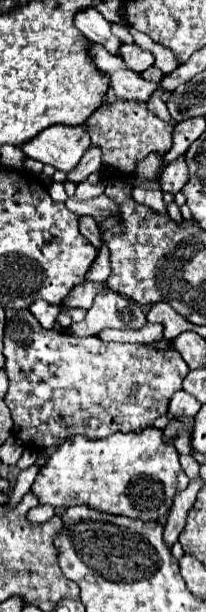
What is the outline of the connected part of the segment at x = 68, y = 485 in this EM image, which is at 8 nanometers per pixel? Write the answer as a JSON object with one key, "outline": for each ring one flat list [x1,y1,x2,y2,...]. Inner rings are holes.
{"outline":[[146,428,142,432,116,432,102,440,72,438,40,468,30,492,40,504,54,508,88,506,114,516,132,520,162,520,172,508,174,496,188,486,188,476,178,464,178,452,162,442,162,430]]}

